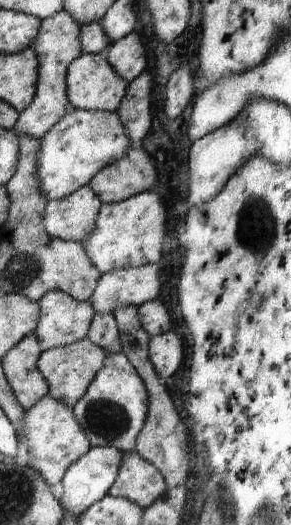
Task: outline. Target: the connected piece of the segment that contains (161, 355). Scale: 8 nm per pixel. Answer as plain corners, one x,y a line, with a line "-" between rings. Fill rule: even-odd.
173,331
150,338
148,353
157,374
166,378
179,370
179,350
183,358
183,346
179,348
179,336

